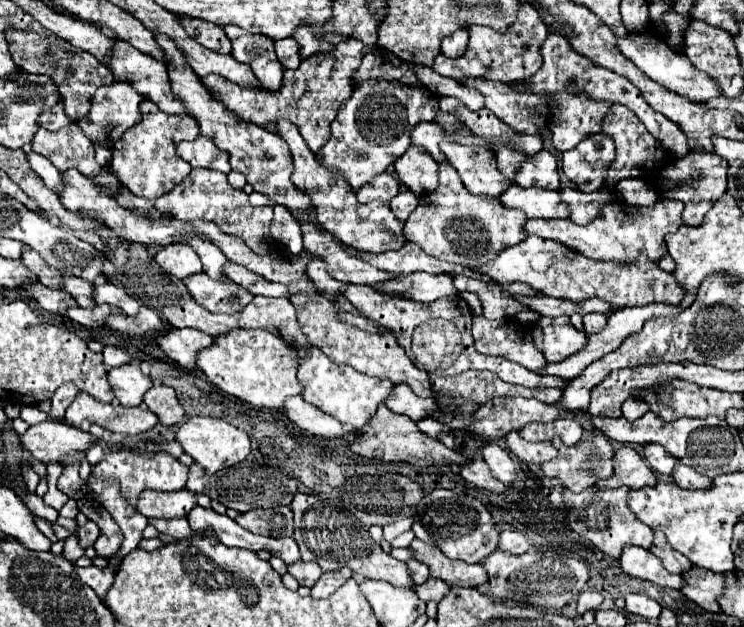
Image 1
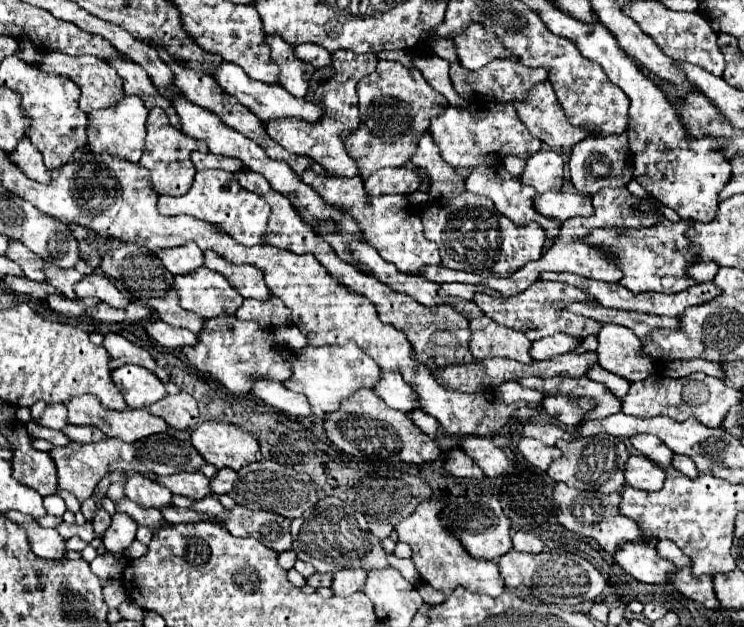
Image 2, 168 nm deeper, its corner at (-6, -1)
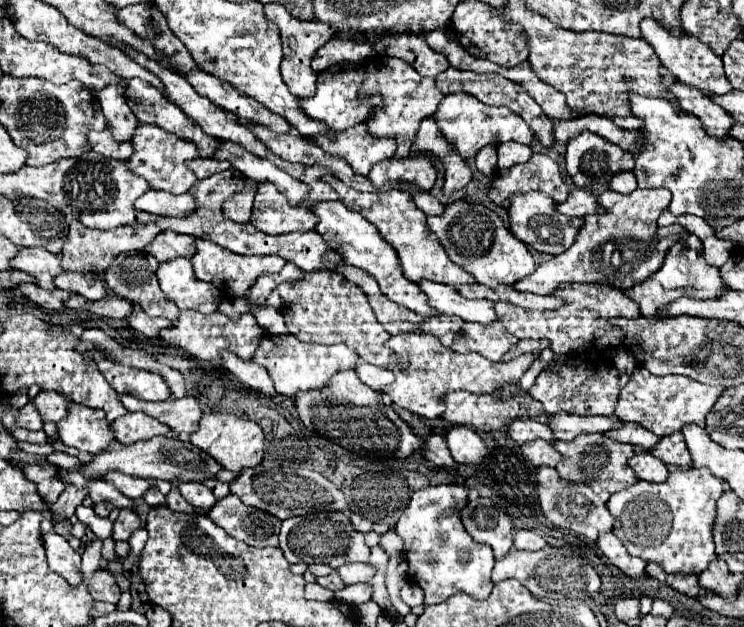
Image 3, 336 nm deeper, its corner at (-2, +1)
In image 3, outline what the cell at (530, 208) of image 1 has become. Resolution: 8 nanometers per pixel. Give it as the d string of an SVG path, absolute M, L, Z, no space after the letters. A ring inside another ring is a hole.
M574 189L564 203L556 205L556 211L570 217L584 217L588 213L598 211L596 197L588 189Z

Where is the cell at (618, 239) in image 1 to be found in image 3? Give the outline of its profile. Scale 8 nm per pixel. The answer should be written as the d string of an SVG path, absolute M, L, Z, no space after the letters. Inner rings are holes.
M682 225L658 227L656 233L658 235L678 235L678 241L666 251L664 263L656 273L652 273L646 281L636 283L632 289L626 291L626 295L640 305L640 313L644 317L658 317L656 311L658 311L660 305L668 305L668 303L672 303L674 299L680 299L680 297L710 299L710 297L722 295L722 291L726 291L726 287L722 285L722 279L718 275L718 269L710 267L702 259L702 241L694 233L686 231L686 227L682 227Z

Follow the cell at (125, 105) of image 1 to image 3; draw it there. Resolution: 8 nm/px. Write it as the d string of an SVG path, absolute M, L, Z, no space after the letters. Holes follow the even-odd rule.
M106 127L104 131L88 133L88 141L96 153L102 153L104 157L110 157L110 159L126 161L134 153L132 141L130 139L128 141L116 141L112 135L112 127Z

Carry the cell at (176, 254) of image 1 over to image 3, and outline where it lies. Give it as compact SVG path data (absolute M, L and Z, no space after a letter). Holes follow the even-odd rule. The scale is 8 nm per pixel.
M162 231L146 247L146 251L150 255L154 255L160 263L178 259L178 257L192 259L194 257L194 251L196 251L194 241L196 239L192 235L180 235L180 233L174 233L174 231Z

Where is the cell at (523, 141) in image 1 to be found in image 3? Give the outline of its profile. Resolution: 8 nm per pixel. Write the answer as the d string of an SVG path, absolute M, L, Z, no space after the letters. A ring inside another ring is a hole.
M466 93L446 95L444 101L440 103L434 119L436 119L438 129L446 137L446 141L466 161L474 159L476 153L480 149L484 149L486 145L498 147L500 143L506 143L506 141L518 141L518 143L530 145L534 141L532 129L528 127L528 123L520 115L516 115L514 111L510 111L506 107L494 107L494 105L480 103L478 99L474 99L472 95L466 95Z

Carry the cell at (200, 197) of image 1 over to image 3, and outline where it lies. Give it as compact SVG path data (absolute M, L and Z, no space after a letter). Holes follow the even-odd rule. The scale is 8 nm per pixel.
M150 189L142 197L136 199L134 207L148 211L148 213L164 215L164 217L186 217L186 215L194 213L196 201L190 191L182 193L182 195L172 195L166 191Z

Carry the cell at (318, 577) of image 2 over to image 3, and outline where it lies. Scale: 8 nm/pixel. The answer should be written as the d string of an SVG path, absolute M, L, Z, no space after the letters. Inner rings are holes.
M334 571L334 573L330 573L330 575L326 575L326 577L318 577L316 579L322 587L326 587L326 589L330 589L330 591L334 591L334 589L342 589L344 587L344 583L342 583L342 579L340 579L340 575Z

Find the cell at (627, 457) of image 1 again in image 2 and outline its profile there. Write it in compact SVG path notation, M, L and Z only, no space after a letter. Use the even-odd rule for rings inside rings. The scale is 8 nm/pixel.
M632 455L626 461L626 485L642 491L658 491L666 481L666 473L660 465L642 455Z

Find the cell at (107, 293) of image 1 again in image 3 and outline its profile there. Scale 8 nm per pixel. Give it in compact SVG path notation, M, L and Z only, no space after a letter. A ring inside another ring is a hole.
M62 273L58 275L58 279L54 281L58 289L66 289L72 293L78 293L86 299L104 299L108 295L104 279L100 273L94 275L78 275L78 273Z

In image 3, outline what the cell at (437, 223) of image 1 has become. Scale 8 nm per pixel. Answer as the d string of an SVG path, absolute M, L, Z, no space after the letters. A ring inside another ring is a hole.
M454 201L444 207L442 215L428 217L428 227L440 239L442 247L446 249L446 255L458 267L468 271L478 283L488 287L498 287L500 283L512 285L514 281L530 275L536 269L536 263L528 245L518 241L508 231L508 227L496 211L488 209L488 213L474 213L474 207L474 203Z

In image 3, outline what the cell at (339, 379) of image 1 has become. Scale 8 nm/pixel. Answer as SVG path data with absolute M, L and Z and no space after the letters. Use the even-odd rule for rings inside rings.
M270 335L264 337L258 351L256 351L256 363L266 367L270 379L274 381L274 387L280 395L296 399L298 391L310 391L310 389L322 389L330 379L344 369L354 369L358 363L358 353L350 349L344 343L338 345L314 345L298 341L294 335Z

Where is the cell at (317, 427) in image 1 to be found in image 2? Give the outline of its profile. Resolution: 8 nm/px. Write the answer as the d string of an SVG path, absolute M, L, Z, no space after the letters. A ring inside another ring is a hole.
M256 379L252 393L256 397L260 397L264 403L284 411L286 415L292 415L292 417L298 417L298 415L308 417L310 415L310 405L308 405L306 397L286 389L282 383L274 383L268 379Z

